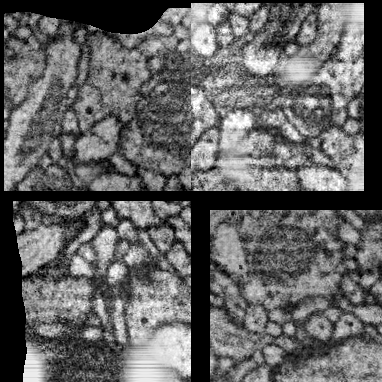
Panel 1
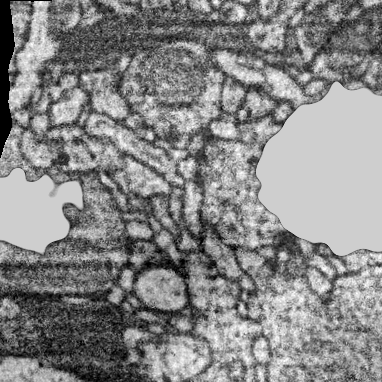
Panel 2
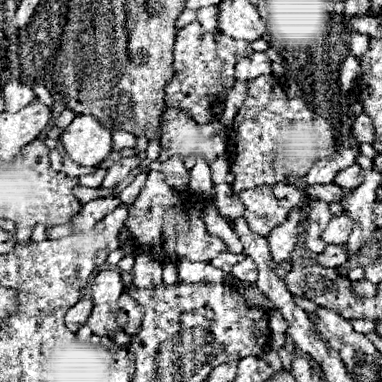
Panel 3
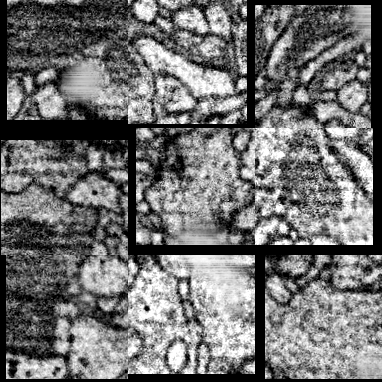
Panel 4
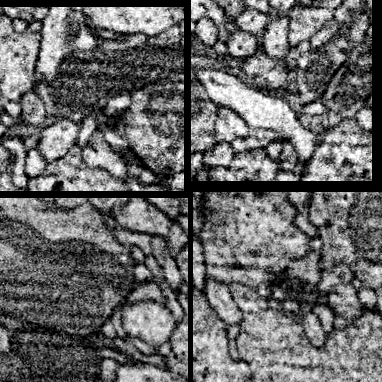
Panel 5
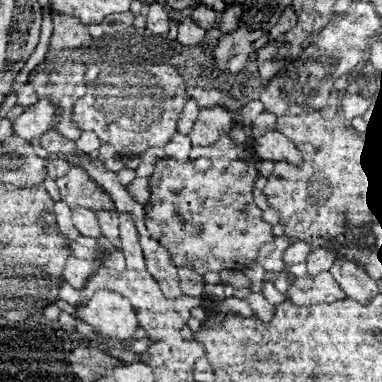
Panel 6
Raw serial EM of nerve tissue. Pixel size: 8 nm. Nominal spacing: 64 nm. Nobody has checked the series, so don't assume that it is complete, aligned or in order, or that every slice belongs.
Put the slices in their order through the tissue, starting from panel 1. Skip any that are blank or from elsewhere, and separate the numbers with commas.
1, 6, 2, 5, 4, 3

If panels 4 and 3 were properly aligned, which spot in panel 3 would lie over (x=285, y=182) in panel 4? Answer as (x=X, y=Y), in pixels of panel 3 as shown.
(x=185, y=329)

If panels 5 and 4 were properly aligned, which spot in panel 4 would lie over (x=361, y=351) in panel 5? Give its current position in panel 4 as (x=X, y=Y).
(x=322, y=303)

